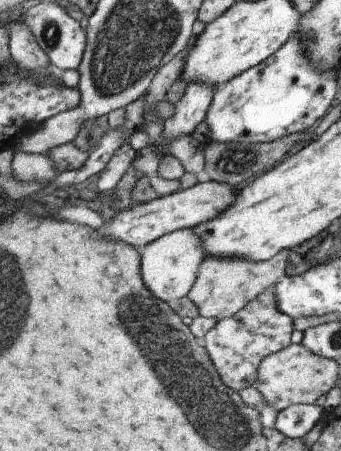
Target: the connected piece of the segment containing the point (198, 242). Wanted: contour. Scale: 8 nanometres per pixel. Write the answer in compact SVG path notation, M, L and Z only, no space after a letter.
M188 227L168 233L165 237L151 242L142 250L143 274L146 284L162 300L169 302L176 308L178 302L188 297L194 288L203 262L207 259L205 240L195 228Z

